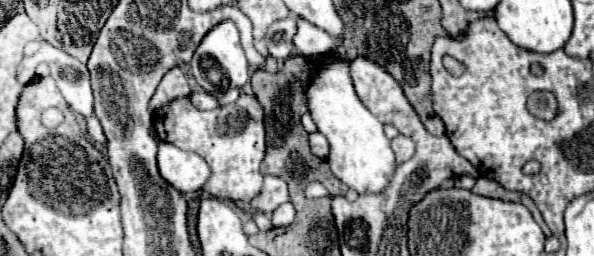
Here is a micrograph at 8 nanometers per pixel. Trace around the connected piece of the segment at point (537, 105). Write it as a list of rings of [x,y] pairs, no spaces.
[[[534,92],[528,98],[528,110],[544,120],[550,120],[556,116],[556,98],[550,92]]]

